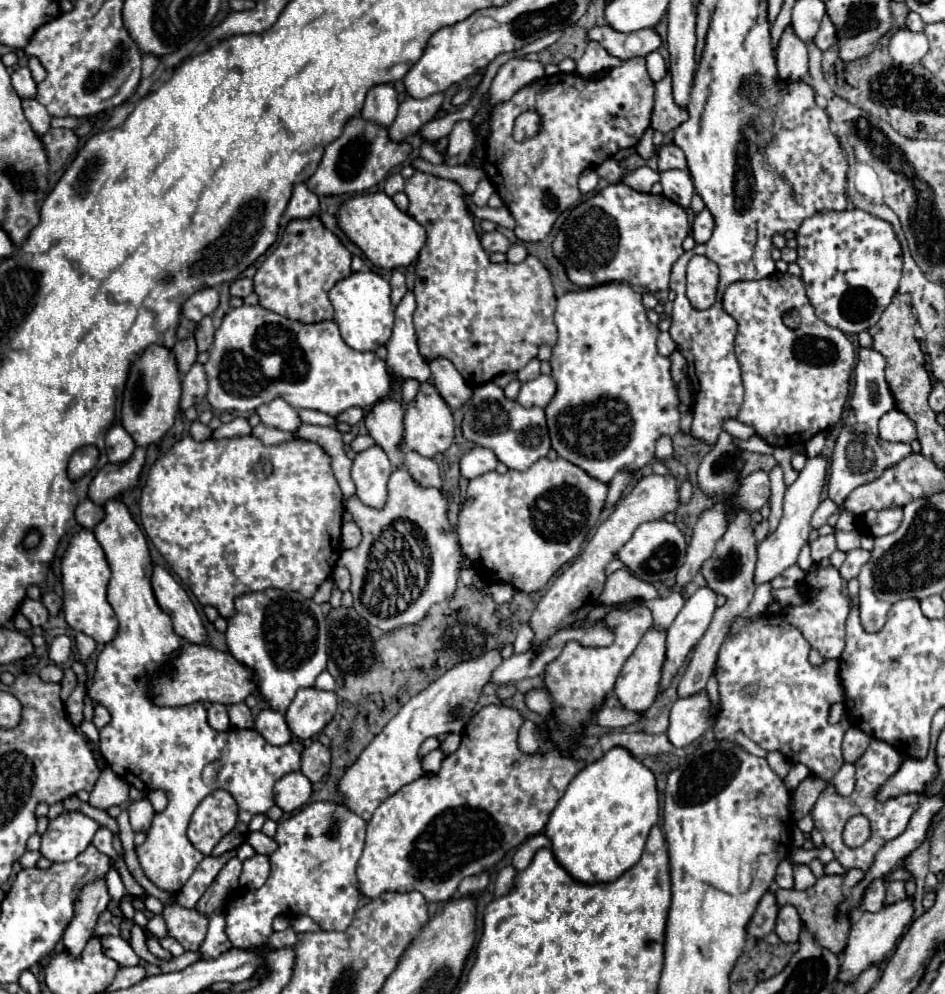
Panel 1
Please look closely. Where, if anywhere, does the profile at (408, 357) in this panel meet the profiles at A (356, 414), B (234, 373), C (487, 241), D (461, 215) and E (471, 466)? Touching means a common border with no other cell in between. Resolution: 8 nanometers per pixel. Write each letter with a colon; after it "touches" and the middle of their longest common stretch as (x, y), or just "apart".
A: apart
B: touches (387, 370)
C: apart
D: touches (414, 328)
E: apart

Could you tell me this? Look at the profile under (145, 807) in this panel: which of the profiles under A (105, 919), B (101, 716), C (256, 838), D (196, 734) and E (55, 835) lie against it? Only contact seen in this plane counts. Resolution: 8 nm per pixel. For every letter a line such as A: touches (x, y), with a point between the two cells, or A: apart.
A: apart
B: apart
C: apart
D: touches (151, 823)
E: apart

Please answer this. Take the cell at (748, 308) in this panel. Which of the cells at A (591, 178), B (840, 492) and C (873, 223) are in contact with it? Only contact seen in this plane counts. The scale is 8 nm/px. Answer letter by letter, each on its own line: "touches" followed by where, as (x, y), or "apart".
A: apart
B: touches (851, 375)
C: touches (817, 315)

